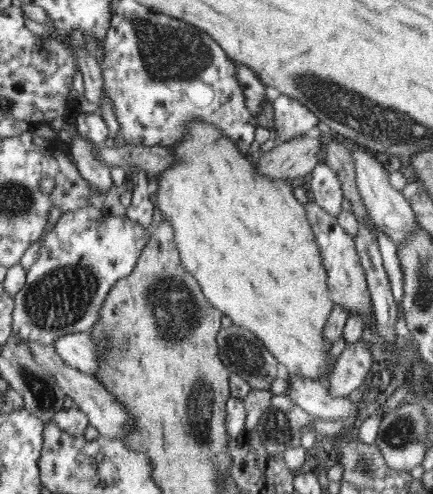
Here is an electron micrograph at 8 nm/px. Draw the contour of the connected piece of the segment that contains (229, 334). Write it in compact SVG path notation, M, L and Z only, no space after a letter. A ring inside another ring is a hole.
M231 325L224 328L219 335L220 356L223 362L234 374L242 377L251 389L268 389L274 386L274 379L278 368L276 357L270 353L264 343L248 329Z

